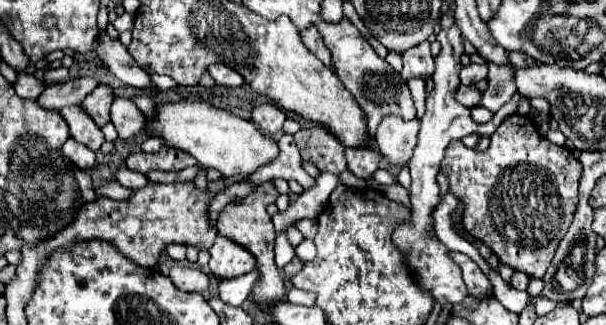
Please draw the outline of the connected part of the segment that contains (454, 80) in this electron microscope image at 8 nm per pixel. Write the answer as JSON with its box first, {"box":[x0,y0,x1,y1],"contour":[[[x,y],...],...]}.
{"box":[392,26,522,306],"contour":[[[456,26],[448,28],[448,30],[440,30],[436,34],[436,40],[442,44],[442,52],[436,56],[436,72],[434,72],[434,90],[432,94],[426,98],[426,114],[420,122],[420,132],[418,132],[418,144],[414,148],[414,156],[410,160],[410,174],[412,174],[412,186],[410,186],[410,218],[402,224],[396,226],[394,234],[392,234],[392,242],[394,246],[404,254],[406,266],[410,268],[410,274],[414,276],[414,282],[426,290],[436,302],[440,302],[440,306],[446,304],[456,304],[462,302],[468,296],[466,284],[462,282],[462,272],[460,266],[450,258],[450,250],[438,240],[436,232],[434,232],[434,218],[432,212],[434,208],[440,204],[440,188],[436,182],[436,176],[440,172],[440,164],[444,158],[444,152],[448,148],[448,144],[452,140],[462,140],[468,134],[480,134],[480,136],[490,136],[496,126],[508,118],[510,114],[516,114],[516,106],[518,100],[522,98],[520,94],[516,94],[508,106],[502,106],[494,118],[486,124],[476,124],[470,118],[470,110],[460,106],[454,98],[454,90],[460,86],[458,82],[458,72],[462,68],[460,64],[460,56],[464,54],[462,48],[462,34]]]}

